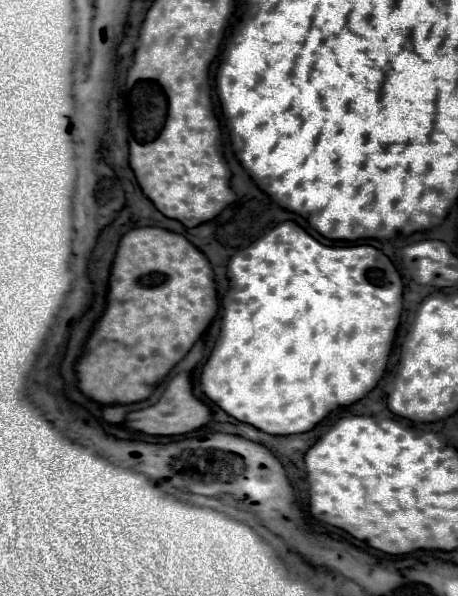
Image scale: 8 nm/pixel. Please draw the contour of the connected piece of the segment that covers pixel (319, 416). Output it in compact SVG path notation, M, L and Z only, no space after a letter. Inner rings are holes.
M284 221L270 229L264 237L260 237L254 245L242 249L236 253L230 263L228 263L228 279L232 283L230 291L224 295L222 305L224 305L224 319L222 319L222 329L220 329L220 339L204 365L202 371L202 389L210 401L220 405L228 415L236 417L238 421L250 423L260 431L266 431L270 435L292 435L292 433L304 433L310 431L314 425L318 425L330 411L352 405L360 401L368 391L376 387L380 377L384 375L388 355L392 349L392 341L400 323L400 313L402 313L402 277L396 271L394 263L376 247L372 245L324 245L318 239L314 239L310 233L306 233L298 223L294 221Z

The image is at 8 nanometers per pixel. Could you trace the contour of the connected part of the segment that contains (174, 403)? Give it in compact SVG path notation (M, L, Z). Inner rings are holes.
M178 373L172 381L170 381L170 389L166 389L166 393L162 395L162 399L148 407L148 409L140 409L140 411L132 411L126 417L126 423L130 429L134 431L142 431L148 435L184 435L190 431L200 429L202 425L206 425L210 421L212 413L210 407L202 401L198 401L192 395L192 383L190 383L190 375L188 373Z

